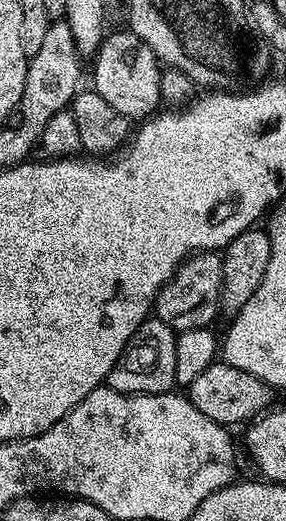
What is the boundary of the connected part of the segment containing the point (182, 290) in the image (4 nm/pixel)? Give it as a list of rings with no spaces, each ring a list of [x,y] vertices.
[[[215,251],[196,252],[177,268],[177,272],[158,291],[155,300],[156,318],[162,319],[173,333],[209,327],[212,319],[219,315],[222,285],[221,255]]]

